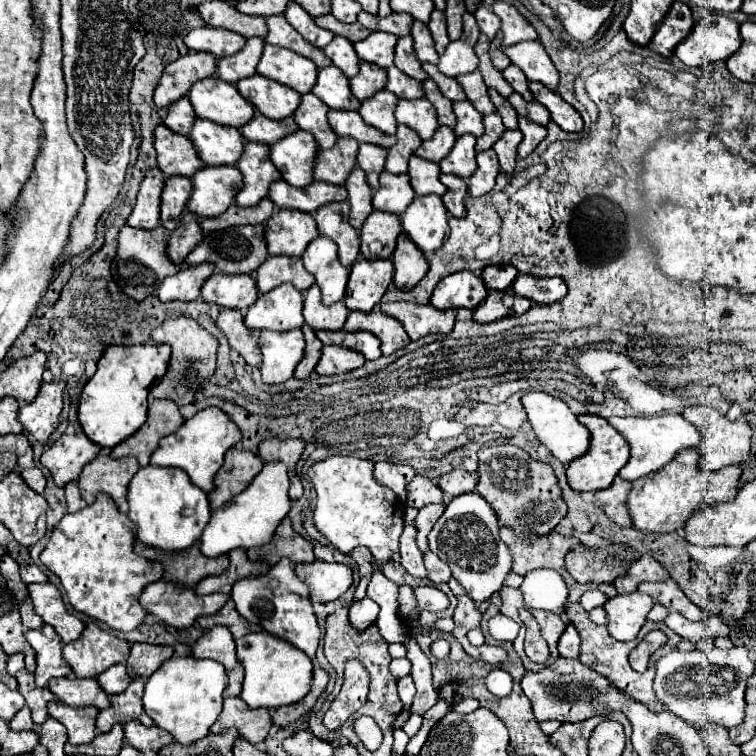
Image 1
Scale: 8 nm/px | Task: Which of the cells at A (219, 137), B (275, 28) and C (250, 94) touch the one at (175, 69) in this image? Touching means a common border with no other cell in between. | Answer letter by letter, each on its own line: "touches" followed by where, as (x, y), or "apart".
A: apart
B: apart
C: apart

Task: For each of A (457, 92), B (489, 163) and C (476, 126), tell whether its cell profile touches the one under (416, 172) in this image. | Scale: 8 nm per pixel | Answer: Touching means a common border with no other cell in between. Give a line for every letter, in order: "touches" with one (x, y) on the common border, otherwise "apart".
A: apart
B: apart
C: apart

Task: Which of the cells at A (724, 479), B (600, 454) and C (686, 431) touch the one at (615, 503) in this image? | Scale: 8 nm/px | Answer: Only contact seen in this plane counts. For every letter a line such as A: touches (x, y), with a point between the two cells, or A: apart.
A: touches (626, 504)
B: touches (608, 486)
C: touches (624, 479)

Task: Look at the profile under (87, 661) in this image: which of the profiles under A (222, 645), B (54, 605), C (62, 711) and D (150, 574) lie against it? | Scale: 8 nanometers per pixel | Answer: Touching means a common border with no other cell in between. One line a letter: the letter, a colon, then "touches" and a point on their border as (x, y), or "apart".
A: apart
B: touches (77, 637)
C: apart
D: touches (102, 625)

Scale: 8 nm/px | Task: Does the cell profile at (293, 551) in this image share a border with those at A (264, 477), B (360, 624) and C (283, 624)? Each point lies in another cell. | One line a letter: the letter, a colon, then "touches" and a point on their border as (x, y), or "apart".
A: touches (272, 535)
B: apart
C: touches (280, 560)

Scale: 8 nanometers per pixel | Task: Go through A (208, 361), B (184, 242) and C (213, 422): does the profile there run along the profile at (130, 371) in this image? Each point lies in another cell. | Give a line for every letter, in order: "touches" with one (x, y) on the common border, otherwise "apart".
A: touches (167, 364)
B: apart
C: apart

